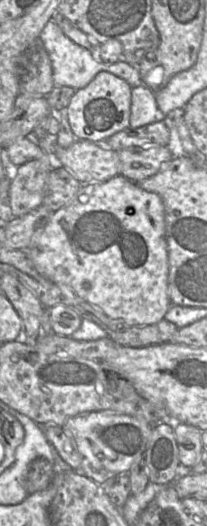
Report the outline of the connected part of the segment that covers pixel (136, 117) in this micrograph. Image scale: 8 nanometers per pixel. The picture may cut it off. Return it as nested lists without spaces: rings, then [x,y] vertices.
[[[146,85],[132,88],[130,127],[139,128],[162,121],[164,114],[157,106],[156,94]]]

